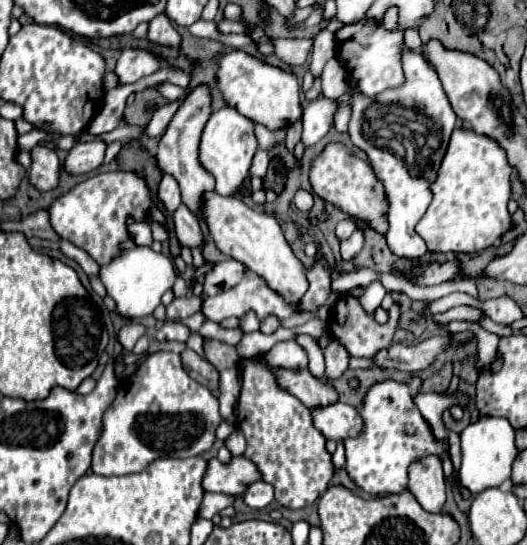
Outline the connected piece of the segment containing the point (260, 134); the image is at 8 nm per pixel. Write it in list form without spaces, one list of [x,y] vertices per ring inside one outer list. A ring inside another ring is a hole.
[[[254,124],[254,134],[256,134],[256,138],[258,138],[258,144],[260,144],[260,148],[270,148],[270,146],[276,146],[284,136],[286,136],[286,132],[284,130],[278,130],[278,132],[270,132],[268,128],[264,128],[262,124]]]

